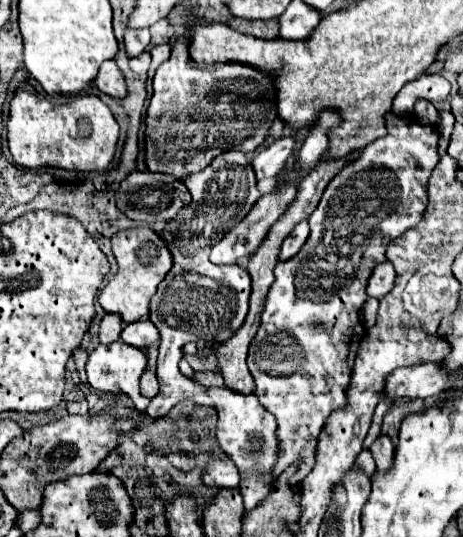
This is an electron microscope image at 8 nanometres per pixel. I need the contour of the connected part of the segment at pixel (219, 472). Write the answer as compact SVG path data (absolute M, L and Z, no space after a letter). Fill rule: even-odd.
M231 459L209 461L201 473L201 483L207 487L239 487L239 473Z

